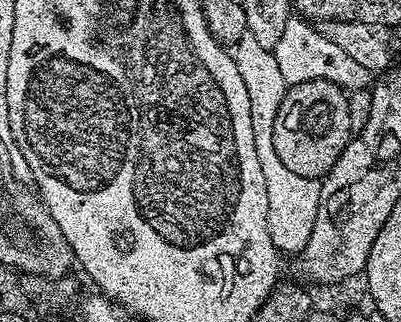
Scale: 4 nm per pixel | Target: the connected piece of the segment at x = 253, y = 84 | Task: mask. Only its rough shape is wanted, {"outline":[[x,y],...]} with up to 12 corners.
{"outline":[[247,77],[252,136],[268,192],[268,232],[283,255],[312,236],[322,182],[276,156],[286,81]]}

